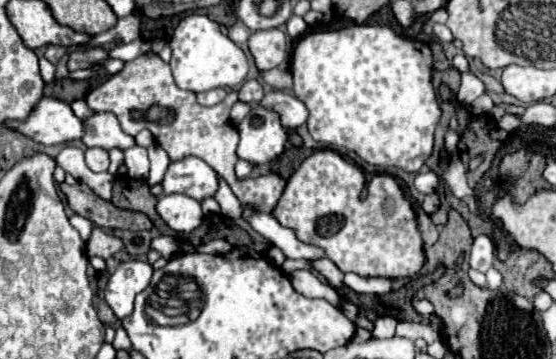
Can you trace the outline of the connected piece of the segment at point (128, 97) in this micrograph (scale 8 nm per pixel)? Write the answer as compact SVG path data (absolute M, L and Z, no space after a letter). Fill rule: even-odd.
M141 55L125 67L109 77L105 83L95 87L85 95L85 103L91 111L111 111L117 115L123 131L127 135L137 135L141 129L149 129L161 145L171 161L179 161L185 157L199 157L205 163L209 163L233 189L237 199L243 205L257 207L259 211L273 211L283 189L285 189L285 179L281 177L259 177L253 179L251 183L239 181L235 177L235 163L237 163L237 129L233 127L229 119L229 111L233 103L237 101L237 89L227 93L227 97L213 107L203 107L197 103L193 91L185 91L177 87L169 63L163 63L157 55Z

